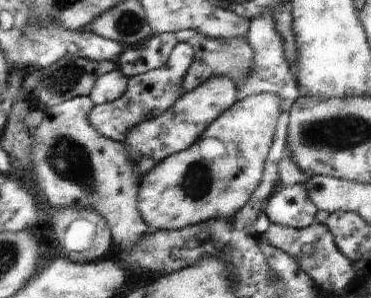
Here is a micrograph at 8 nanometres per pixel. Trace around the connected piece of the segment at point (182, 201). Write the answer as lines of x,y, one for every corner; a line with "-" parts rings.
274,93
238,99
188,149
153,166
139,187
139,209
153,230
175,231
215,218
230,218
252,200
276,136
280,103

